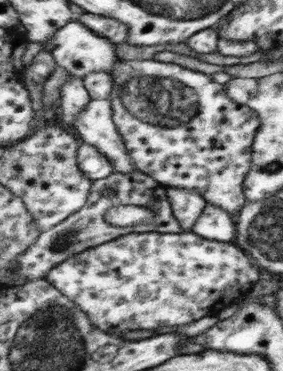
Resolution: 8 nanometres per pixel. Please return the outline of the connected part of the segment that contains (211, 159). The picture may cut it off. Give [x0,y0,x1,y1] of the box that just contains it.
[110,60,260,217]

